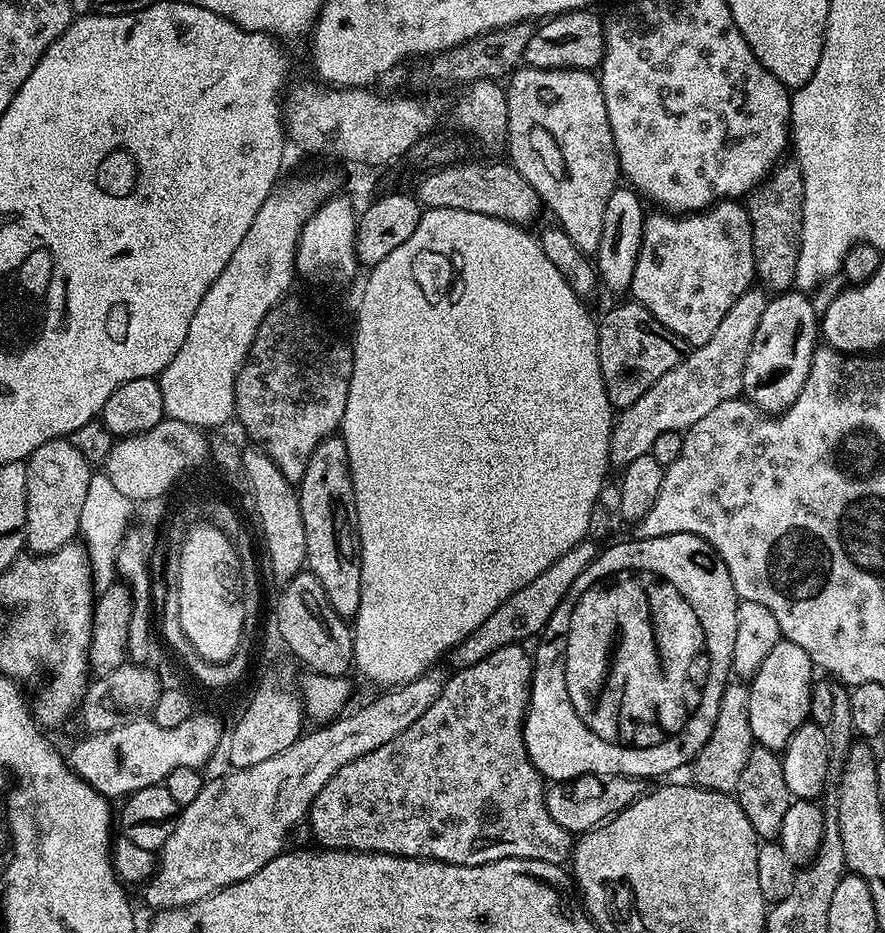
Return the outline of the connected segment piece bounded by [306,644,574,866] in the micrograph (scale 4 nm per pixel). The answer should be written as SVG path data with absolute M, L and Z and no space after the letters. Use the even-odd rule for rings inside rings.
M524 644L502 646L502 650L494 650L482 662L474 662L474 666L453 671L448 677L442 694L414 722L414 726L406 726L398 738L390 738L378 750L370 750L370 754L362 754L354 762L342 766L338 774L322 786L322 790L314 798L312 807L308 810L307 823L312 823L312 832L316 835L315 843L325 848L346 848L354 852L381 852L391 856L414 856L418 860L441 860L447 864L461 864L462 866L478 866L479 864L493 864L502 858L526 858L527 860L541 860L551 864L563 865L571 857L574 847L573 833L568 832L554 818L550 818L550 810L546 810L544 789L546 781L540 771L530 762L526 742L524 741L524 715L528 712L528 699L532 689L533 657Z

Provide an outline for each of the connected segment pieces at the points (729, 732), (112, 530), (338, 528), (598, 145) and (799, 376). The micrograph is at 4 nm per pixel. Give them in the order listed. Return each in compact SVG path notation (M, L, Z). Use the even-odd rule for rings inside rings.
M729 682L724 688L722 702L718 706L718 718L714 718L714 730L710 730L710 738L690 765L693 776L691 779L697 788L729 794L735 793L738 778L742 778L742 770L746 770L746 758L750 758L750 750L754 746L750 734L749 706L748 684Z
M94 474L90 478L90 486L86 490L86 499L82 506L79 535L88 553L92 583L97 593L105 592L111 584L117 583L116 555L122 546L122 538L133 523L132 508L134 508L133 500L119 492L107 474Z
M333 434L323 440L306 462L306 474L298 485L302 526L306 526L306 568L322 582L330 606L339 616L355 617L362 598L360 569L360 531L354 502L354 482L343 435Z
M521 66L511 73L508 82L507 159L540 196L543 207L547 211L549 208L556 215L555 223L566 234L570 234L574 246L589 254L596 253L602 242L602 218L606 214L606 198L610 198L622 176L610 130L610 118L606 114L606 98L602 98L599 79L591 71L582 68Z
M789 290L773 295L768 301L766 310L762 310L762 322L758 322L758 330L754 330L754 338L746 354L743 395L761 412L779 414L787 410L798 398L810 374L812 355L818 347L818 308L804 296L807 295L800 290Z

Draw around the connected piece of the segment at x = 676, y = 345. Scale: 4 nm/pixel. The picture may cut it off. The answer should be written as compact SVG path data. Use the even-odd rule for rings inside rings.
M635 302L620 304L612 308L604 317L599 317L596 333L598 334L598 358L602 378L606 386L606 394L613 409L629 408L666 370L674 370L684 361L686 345L683 338L674 334L674 330L666 330L650 310L646 310Z

